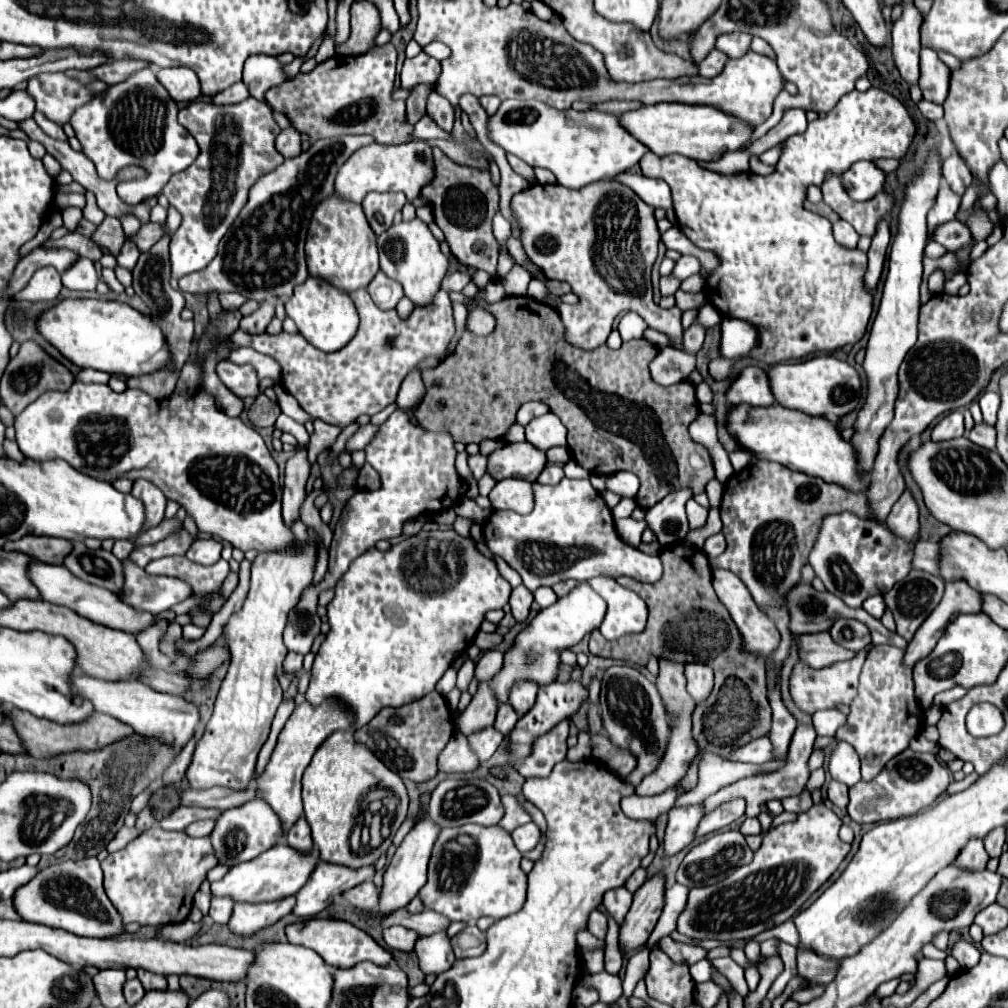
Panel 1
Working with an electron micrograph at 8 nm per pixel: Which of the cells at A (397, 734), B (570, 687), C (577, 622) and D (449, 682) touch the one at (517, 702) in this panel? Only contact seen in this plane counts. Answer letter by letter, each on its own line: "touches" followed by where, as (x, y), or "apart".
A: apart
B: touches (534, 703)
C: touches (521, 679)
D: apart

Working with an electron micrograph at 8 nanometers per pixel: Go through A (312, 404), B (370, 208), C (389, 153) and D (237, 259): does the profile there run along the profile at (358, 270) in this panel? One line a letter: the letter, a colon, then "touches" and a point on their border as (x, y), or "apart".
A: touches (357, 289)
B: touches (367, 221)
C: touches (345, 199)
D: touches (307, 233)

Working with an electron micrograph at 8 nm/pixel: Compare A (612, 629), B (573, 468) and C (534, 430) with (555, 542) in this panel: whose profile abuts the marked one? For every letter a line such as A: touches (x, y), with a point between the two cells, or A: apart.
A: touches (602, 575)
B: touches (576, 479)
C: apart

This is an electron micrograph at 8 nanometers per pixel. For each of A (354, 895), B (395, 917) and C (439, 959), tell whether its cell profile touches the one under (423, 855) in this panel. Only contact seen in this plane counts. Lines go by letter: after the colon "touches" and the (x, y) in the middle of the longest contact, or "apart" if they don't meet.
A: touches (378, 900)
B: touches (393, 910)
C: apart

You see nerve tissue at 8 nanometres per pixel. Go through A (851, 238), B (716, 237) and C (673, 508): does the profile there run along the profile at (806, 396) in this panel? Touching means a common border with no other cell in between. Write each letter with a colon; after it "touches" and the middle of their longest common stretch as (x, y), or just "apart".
A: apart
B: touches (802, 358)
C: apart

